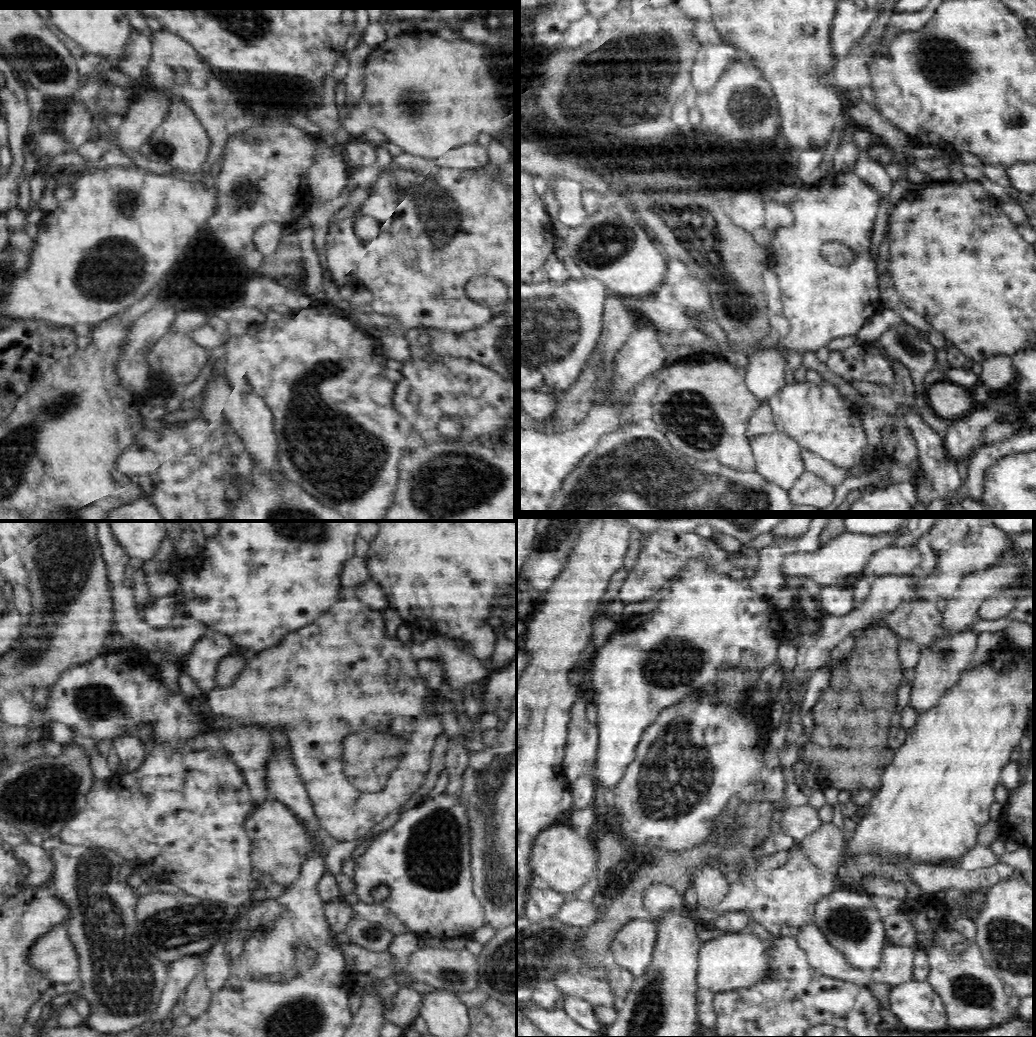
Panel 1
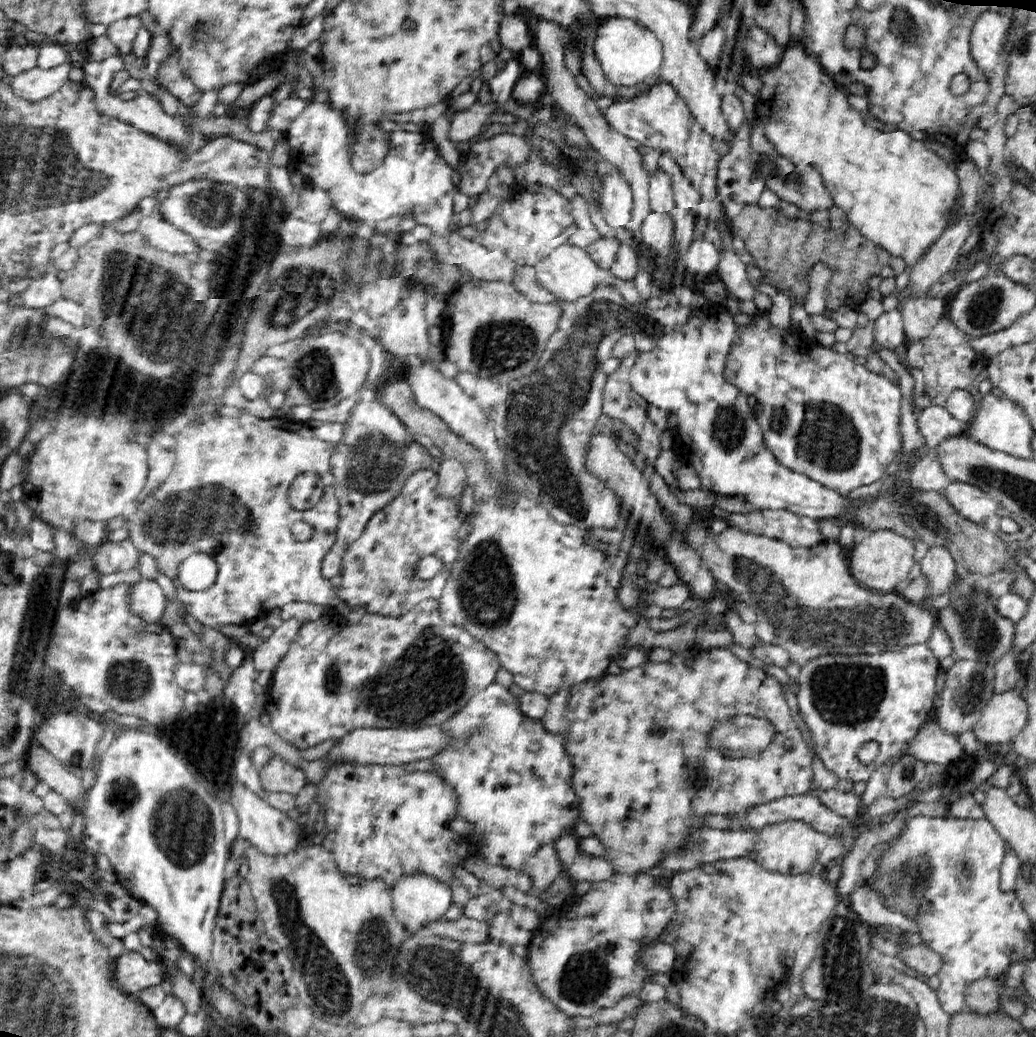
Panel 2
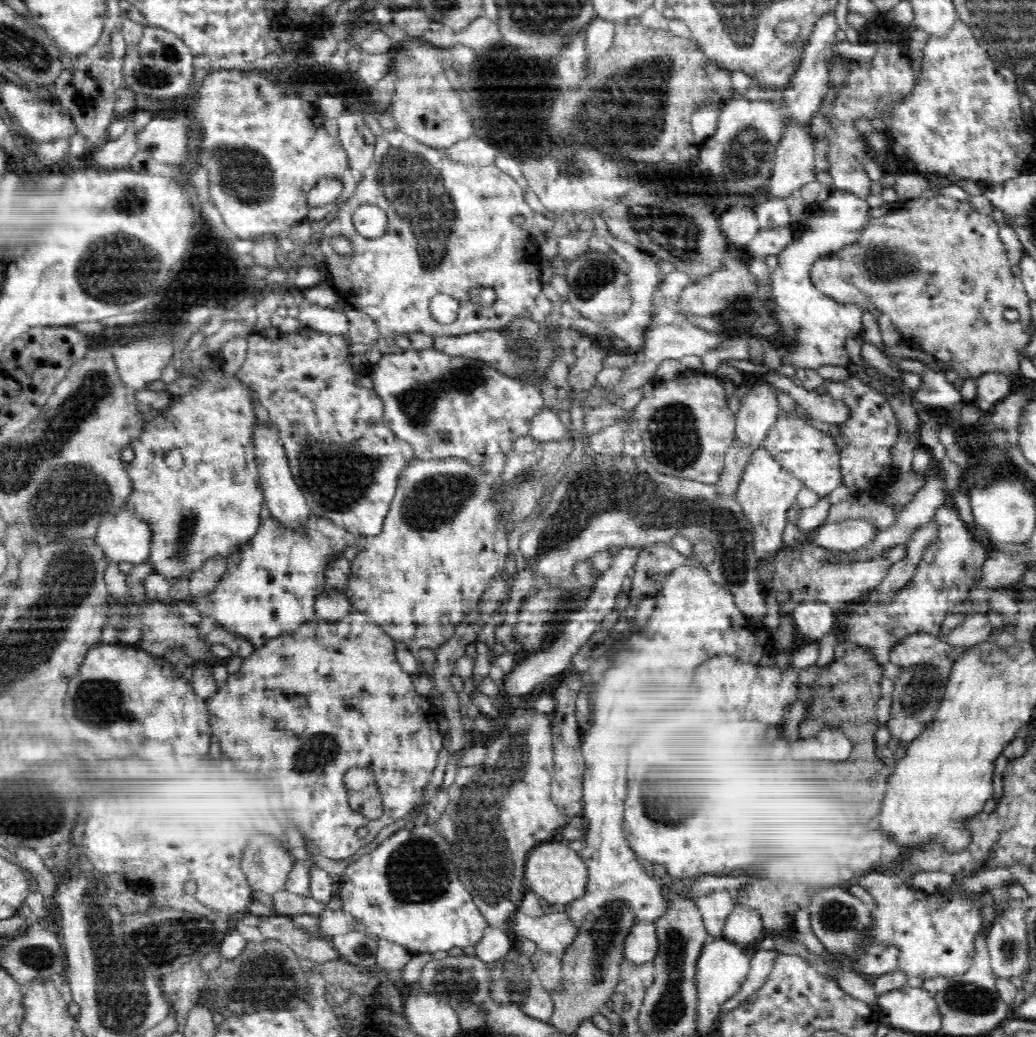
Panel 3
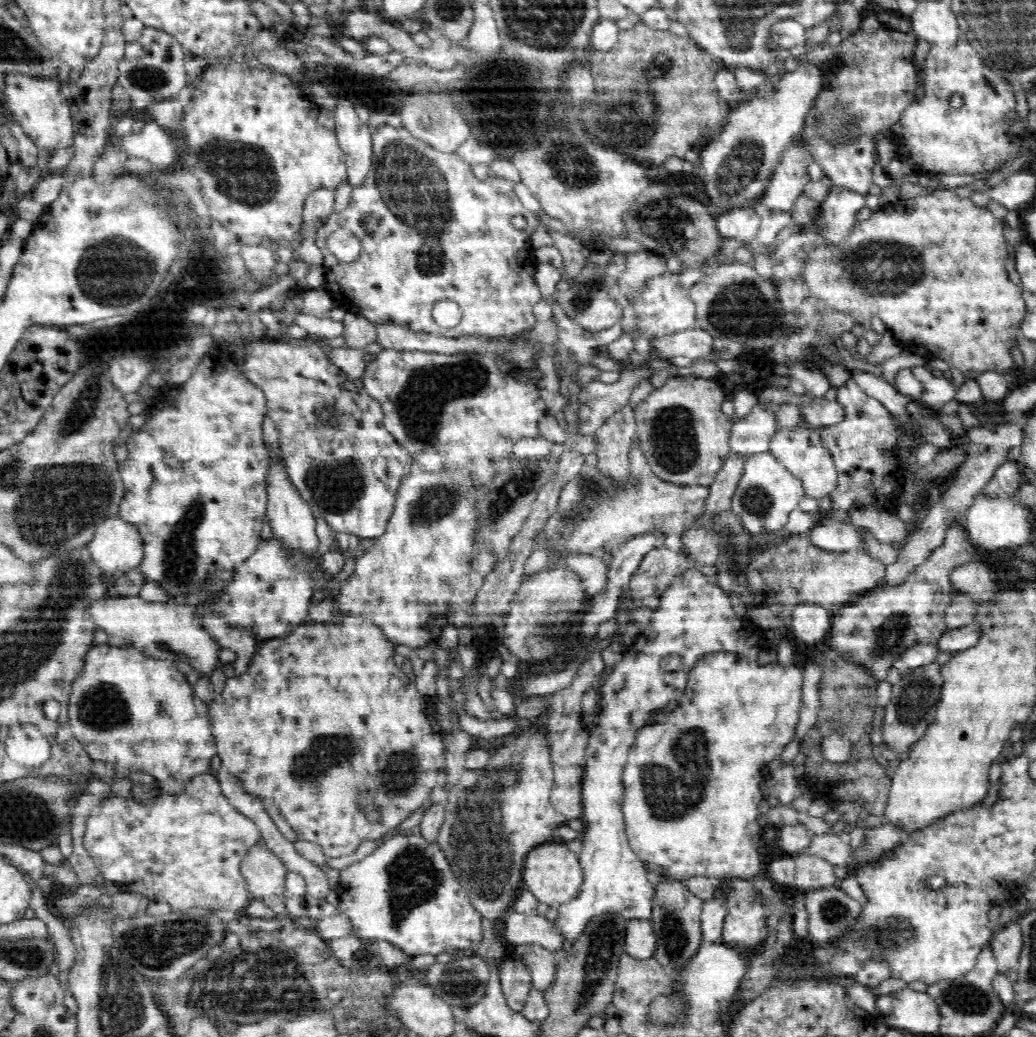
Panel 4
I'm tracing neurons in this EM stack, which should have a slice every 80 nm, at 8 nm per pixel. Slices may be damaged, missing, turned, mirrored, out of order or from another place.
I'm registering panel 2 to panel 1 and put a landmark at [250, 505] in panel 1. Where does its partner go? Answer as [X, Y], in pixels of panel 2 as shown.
[432, 775]

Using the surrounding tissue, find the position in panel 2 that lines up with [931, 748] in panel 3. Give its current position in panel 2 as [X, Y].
[849, 182]

